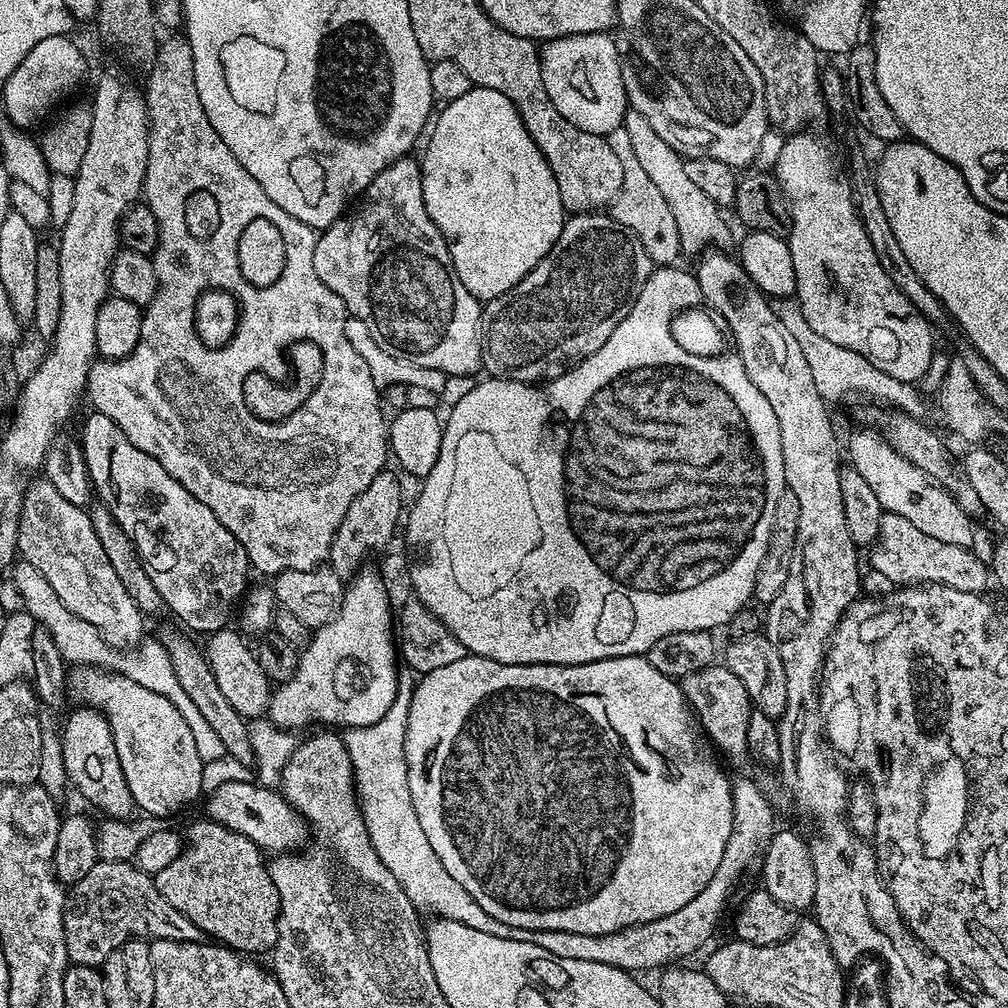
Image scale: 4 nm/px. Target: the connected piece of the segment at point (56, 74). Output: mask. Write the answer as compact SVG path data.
M71 35L42 38L42 42L38 42L38 46L34 46L34 50L30 50L30 54L18 62L18 70L6 78L6 86L2 89L3 115L17 128L32 130L35 124L43 125L64 104L63 100L83 82L88 72L88 60L72 39Z

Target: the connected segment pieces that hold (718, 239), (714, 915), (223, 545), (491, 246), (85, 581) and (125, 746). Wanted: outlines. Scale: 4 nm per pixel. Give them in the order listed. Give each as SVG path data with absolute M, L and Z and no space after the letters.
M628 111L624 115L622 127L626 130L626 134L630 134L630 147L634 150L634 155L638 157L638 162L646 169L646 175L653 180L656 189L662 190L662 198L666 198L670 210L674 213L674 222L678 225L681 253L700 254L711 248L727 249L729 247L727 244L732 240L732 232L724 221L725 213L719 204L706 198L706 193L689 178L684 165L685 157L670 146L666 146L666 142L662 142L662 138L654 134L654 126L650 126L650 122L642 118L642 114Z
M392 702L390 710L386 710L378 722L365 728L349 728L342 736L354 770L358 807L364 815L370 842L378 858L382 858L382 866L386 866L386 870L398 878L402 890L406 890L410 902L421 913L433 912L433 917L462 922L462 926L482 930L482 934L514 938L518 942L534 942L534 946L542 946L542 950L550 950L550 954L558 958L606 962L606 966L621 968L623 972L641 974L647 968L659 969L669 962L683 961L680 960L683 956L694 955L715 934L740 875L752 863L757 863L758 855L777 827L772 804L764 797L763 790L748 776L735 777L732 780L732 825L730 838L726 838L722 862L718 862L714 878L702 886L698 898L690 898L682 910L674 910L674 914L666 914L666 918L635 924L614 934L570 934L566 930L535 932L506 926L498 922L498 918L490 918L490 914L486 914L486 910L482 910L482 906L478 906L478 902L474 902L474 898L470 898L470 894L466 894L466 890L462 890L462 886L458 886L458 882L446 874L446 866L442 866L442 861L438 859L438 854L434 854L422 831L422 822L418 822L418 814L414 814L414 802L410 798L404 749L407 721L408 712L404 709L404 702Z
M93 411L91 415L85 418L84 426L78 431L78 439L95 495L108 505L118 526L122 526L130 542L134 542L144 567L148 569L150 582L154 582L154 586L158 586L158 594L162 594L165 609L169 613L172 611L189 633L211 634L229 627L231 620L228 619L231 616L233 619L234 609L241 603L250 584L250 565L242 542L238 542L238 538L234 538L234 534L230 534L218 518L214 518L214 510L210 510L210 506L202 506L202 502L198 502L198 498L194 498L182 482L170 478L170 474L162 470L157 460L138 450L134 442L130 442L130 438L126 438L126 434L122 434L122 430L106 418L106 414Z
M473 86L469 92L462 94L462 98L447 101L441 108L444 109L441 110L440 117L439 112L435 117L436 125L435 120L431 125L432 137L428 140L428 149L425 150L424 156L422 155L420 166L422 194L434 226L438 226L438 230L444 235L444 241L448 244L452 271L458 274L462 286L466 286L466 290L470 290L470 294L474 294L476 300L487 302L518 286L518 282L522 282L522 278L526 278L526 274L530 274L530 270L534 270L534 266L538 266L538 262L542 262L542 258L550 254L554 242L558 242L564 229L566 213L562 206L562 194L558 194L558 182L554 178L554 170L550 170L542 150L538 150L534 138L530 138L520 117L520 111L514 106L514 102L510 102L510 98L506 98L506 94L498 94L498 90Z
M36 479L25 487L22 514L18 526L16 551L22 557L23 563L34 566L34 570L42 574L46 582L50 582L52 595L60 599L60 604L66 606L70 614L82 618L82 622L90 622L90 626L102 634L108 647L125 650L137 647L146 636L144 632L146 617L138 610L134 598L126 594L126 589L118 579L117 572L110 567L110 562L102 550L102 542L98 542L98 534L94 534L94 526L90 522L87 511L74 506L74 502L66 502L66 498L58 494L57 488L49 480Z
M76 666L69 671L66 688L76 692L75 703L95 708L106 718L114 734L114 746L118 750L118 762L126 774L128 787L132 789L133 805L144 812L157 812L160 816L172 816L202 796L202 770L204 757L198 754L198 746L186 718L178 714L178 706L146 686L138 686L121 672L106 668Z

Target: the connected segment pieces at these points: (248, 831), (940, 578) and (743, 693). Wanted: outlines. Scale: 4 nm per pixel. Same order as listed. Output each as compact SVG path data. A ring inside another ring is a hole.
M253 781L228 782L207 793L207 799L207 819L250 838L265 854L295 853L303 845L302 838L307 837L308 827L303 817L275 787Z
M885 512L878 526L878 538L871 545L872 560L870 567L882 570L894 586L919 586L922 584L941 584L963 592L983 593L984 587L990 584L990 572L975 556L972 548L950 546L950 542L938 542L930 534L922 534L918 526L913 526L902 514Z
M717 662L683 677L682 687L684 697L688 699L688 705L692 707L699 727L704 729L708 739L718 749L719 755L729 765L746 763L748 744L750 748L750 729L754 724L754 709L750 694L743 682L738 679L738 674L725 668L723 663Z

